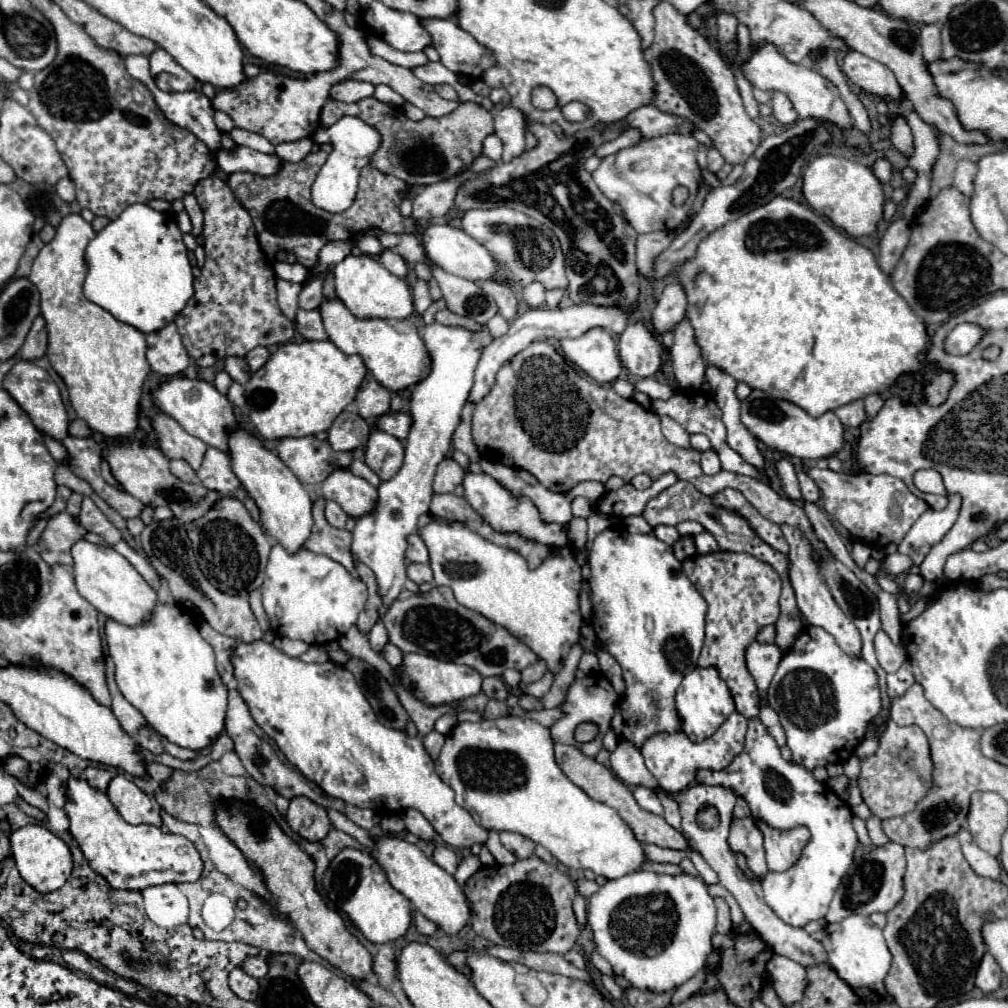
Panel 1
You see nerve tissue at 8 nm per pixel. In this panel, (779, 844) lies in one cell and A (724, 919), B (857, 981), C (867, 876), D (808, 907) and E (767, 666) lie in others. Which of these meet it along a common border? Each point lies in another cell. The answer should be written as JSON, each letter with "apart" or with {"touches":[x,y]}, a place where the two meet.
{"A":"apart","B":"apart","C":"apart","D":{"touches":[788,828]},"E":"apart"}

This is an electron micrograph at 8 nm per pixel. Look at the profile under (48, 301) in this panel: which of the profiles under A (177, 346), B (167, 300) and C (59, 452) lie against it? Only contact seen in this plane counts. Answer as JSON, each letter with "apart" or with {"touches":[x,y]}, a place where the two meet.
{"A":{"touches":[145,353]},"B":{"touches":[96,303]},"C":"apart"}

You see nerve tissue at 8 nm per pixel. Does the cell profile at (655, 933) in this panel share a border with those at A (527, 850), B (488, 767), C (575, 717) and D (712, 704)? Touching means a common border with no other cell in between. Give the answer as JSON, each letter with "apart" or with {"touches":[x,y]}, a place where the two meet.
{"A":"apart","B":{"touches":[622,876]},"C":"apart","D":"apart"}

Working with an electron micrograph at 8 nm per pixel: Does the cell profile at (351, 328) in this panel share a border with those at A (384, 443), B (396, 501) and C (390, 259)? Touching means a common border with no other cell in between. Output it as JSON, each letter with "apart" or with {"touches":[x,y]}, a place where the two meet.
{"A":"apart","B":{"touches":[428,355]},"C":"apart"}

